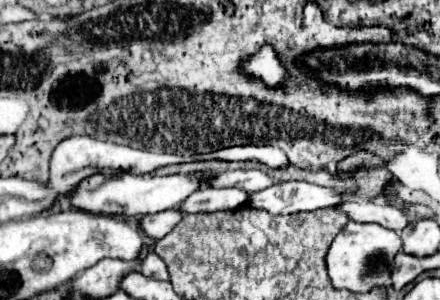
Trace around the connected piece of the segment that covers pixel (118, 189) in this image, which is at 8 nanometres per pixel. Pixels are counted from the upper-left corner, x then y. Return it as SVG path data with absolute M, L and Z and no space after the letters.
M96 173L92 177L82 179L76 189L66 195L72 207L94 213L94 215L118 215L118 217L142 217L148 213L160 213L166 209L176 209L184 197L194 193L196 189L206 187L206 173L194 173L194 175L166 175L166 177L154 177L154 175L130 175L130 173L118 173L118 175L104 175Z

